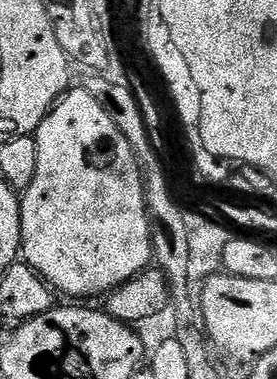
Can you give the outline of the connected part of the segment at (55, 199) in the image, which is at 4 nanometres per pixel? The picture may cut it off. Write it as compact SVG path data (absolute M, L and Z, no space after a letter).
M78 85L67 90L66 94L55 103L53 109L44 117L44 121L34 132L36 141L36 177L32 177L32 185L28 185L21 192L20 202L22 204L22 250L21 258L35 271L42 279L50 284L55 292L63 291L66 295L75 295L75 300L86 301L89 295L105 296L107 293L115 291L124 281L136 277L141 271L147 270L152 263L152 252L150 249L150 222L146 216L146 198L142 188L142 174L138 168L136 157L132 153L132 145L116 129L116 124L108 113L104 113L104 108L96 102L96 97L86 91L85 86Z

